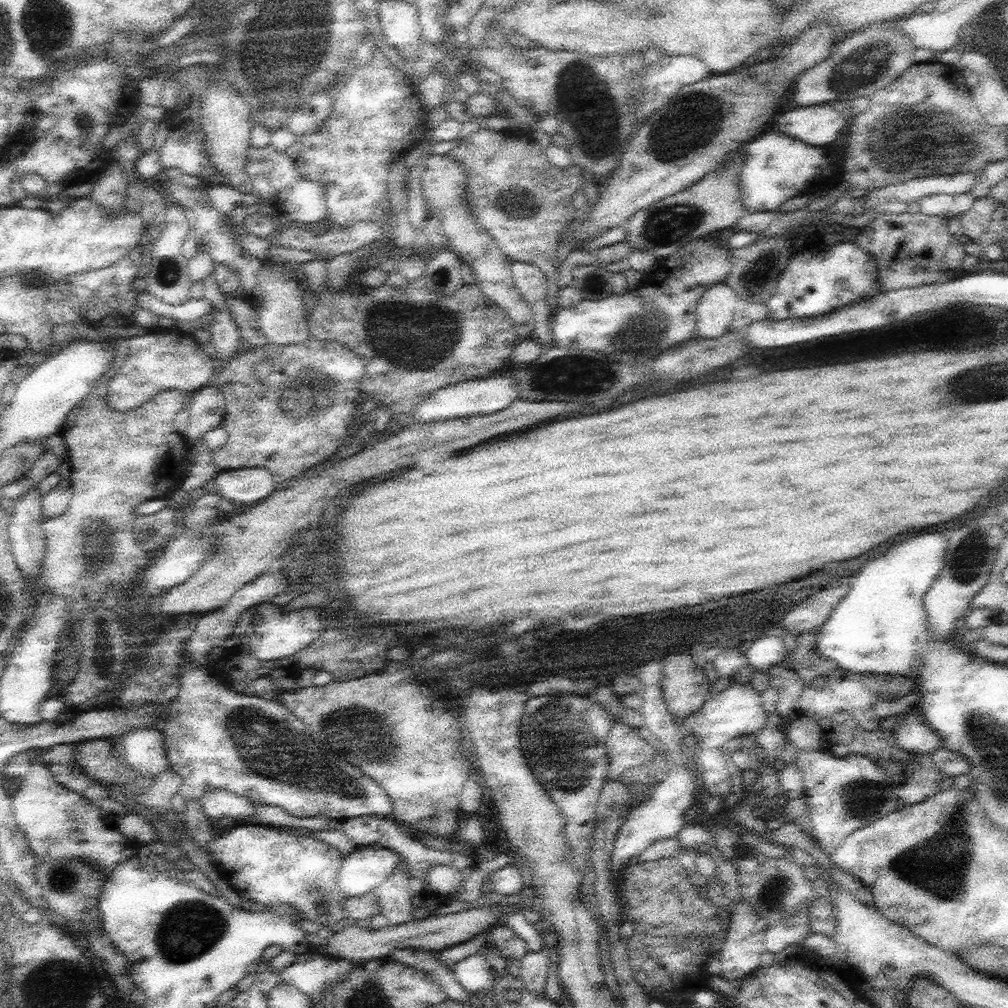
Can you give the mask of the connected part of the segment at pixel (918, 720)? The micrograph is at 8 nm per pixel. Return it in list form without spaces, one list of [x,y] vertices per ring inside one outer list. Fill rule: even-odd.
[[[915,710],[905,713],[900,728],[895,733],[898,744],[906,752],[914,754],[932,754],[940,748],[942,740],[921,714],[915,714]]]

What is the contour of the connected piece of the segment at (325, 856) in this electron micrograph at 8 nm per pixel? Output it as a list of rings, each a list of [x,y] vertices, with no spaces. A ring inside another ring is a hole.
[[[236,824],[228,832],[220,834],[217,839],[212,838],[207,844],[207,849],[219,875],[228,882],[228,885],[238,893],[242,900],[253,900],[266,907],[282,903],[296,909],[298,913],[302,913],[307,921],[322,925],[324,928],[338,925],[340,921],[348,918],[346,908],[344,908],[344,903],[348,902],[348,899],[338,890],[336,882],[345,855],[330,843],[320,838],[314,838],[313,834],[296,836],[288,834],[288,831],[283,831],[279,827],[262,824]]]

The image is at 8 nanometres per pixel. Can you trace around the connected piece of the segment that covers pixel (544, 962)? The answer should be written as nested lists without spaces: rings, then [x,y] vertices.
[[[546,945],[538,952],[528,952],[522,959],[520,976],[530,994],[539,996],[543,994],[548,976],[551,949]]]

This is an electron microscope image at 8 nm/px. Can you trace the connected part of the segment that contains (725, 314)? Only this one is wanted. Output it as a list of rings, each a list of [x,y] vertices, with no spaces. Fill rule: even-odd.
[[[721,282],[711,286],[697,306],[697,337],[714,339],[726,334],[739,305],[738,295],[729,284]]]

